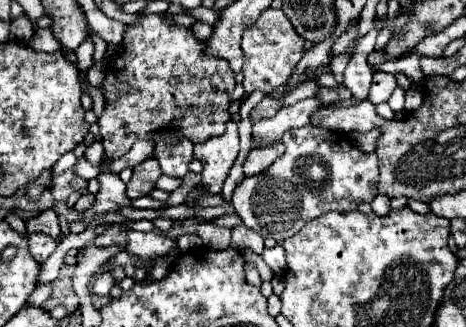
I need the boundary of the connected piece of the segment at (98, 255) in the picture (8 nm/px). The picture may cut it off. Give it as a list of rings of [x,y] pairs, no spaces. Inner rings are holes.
[[[94,244],[84,246],[84,258],[78,262],[76,272],[74,272],[74,292],[80,296],[80,300],[88,300],[88,288],[90,288],[90,280],[92,276],[106,268],[106,264],[110,262],[112,256],[116,256],[118,252],[124,252],[126,248],[120,246],[106,246],[106,248],[96,248]]]

